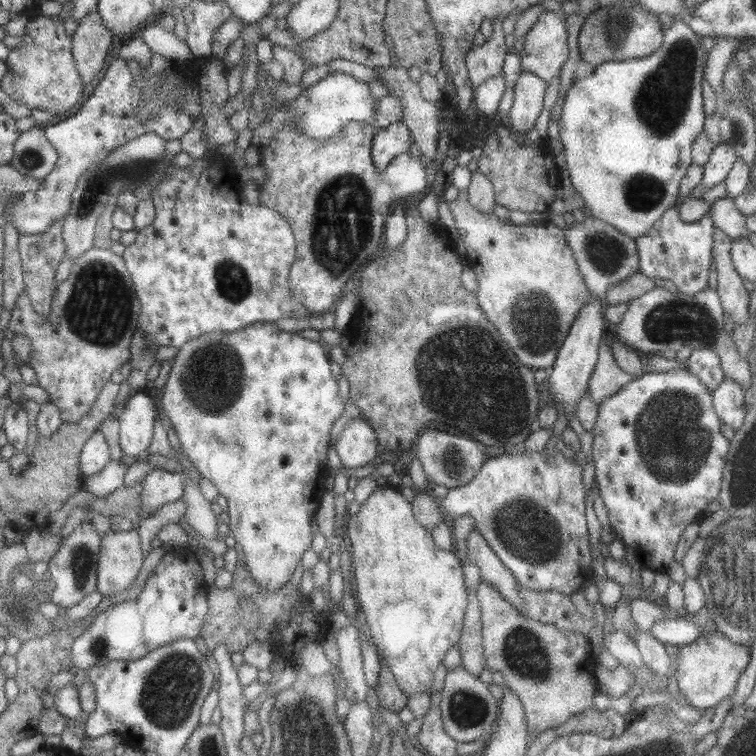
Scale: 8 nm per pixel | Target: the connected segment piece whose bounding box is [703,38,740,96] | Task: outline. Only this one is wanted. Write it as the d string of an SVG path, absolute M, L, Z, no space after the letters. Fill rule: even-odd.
M716 38L714 47L707 51L703 80L714 89L717 96L721 94L721 82L727 64L738 49L740 49L738 39Z

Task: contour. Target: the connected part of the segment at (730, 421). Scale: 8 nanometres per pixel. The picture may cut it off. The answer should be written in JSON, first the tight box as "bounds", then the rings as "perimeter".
{"bounds":[711,377,745,430],"perimeter":[[[730,377],[725,379],[711,391],[713,409],[722,424],[738,430],[744,422],[745,390]]]}

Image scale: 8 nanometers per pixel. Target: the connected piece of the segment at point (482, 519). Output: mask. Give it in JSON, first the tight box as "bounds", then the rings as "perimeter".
{"bounds":[438,449,593,596],"perimeter":[[[544,449],[542,451],[530,451],[530,454],[528,454],[528,451],[524,451],[523,454],[494,457],[485,462],[474,478],[472,478],[471,482],[468,482],[464,486],[450,489],[443,500],[438,499],[439,505],[444,518],[450,522],[466,515],[474,520],[477,532],[481,534],[486,540],[486,543],[490,545],[490,548],[498,555],[498,558],[504,563],[504,566],[512,572],[520,587],[528,590],[536,590],[536,592],[556,591],[565,596],[571,596],[577,591],[583,590],[587,584],[593,581],[593,569],[591,567],[592,552],[590,551],[588,526],[585,516],[585,500],[587,496],[584,484],[582,484],[582,461],[582,457],[568,459],[563,457],[560,452],[554,453],[550,457],[544,453]]]}

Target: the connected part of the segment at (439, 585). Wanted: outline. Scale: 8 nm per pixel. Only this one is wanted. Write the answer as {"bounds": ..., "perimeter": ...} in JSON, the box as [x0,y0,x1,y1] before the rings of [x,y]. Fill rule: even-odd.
{"bounds":[346,487,468,695],"perimeter":[[[379,487],[370,500],[362,505],[360,514],[349,519],[346,537],[356,578],[355,596],[358,606],[366,615],[378,654],[388,663],[393,677],[398,678],[397,685],[406,695],[424,691],[430,693],[436,668],[444,655],[457,644],[462,632],[468,603],[462,562],[454,552],[446,552],[436,545],[432,532],[414,519],[412,504],[392,488]]]}

